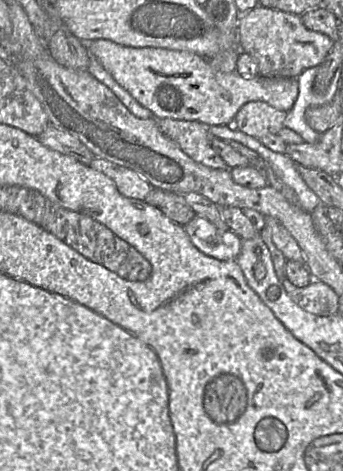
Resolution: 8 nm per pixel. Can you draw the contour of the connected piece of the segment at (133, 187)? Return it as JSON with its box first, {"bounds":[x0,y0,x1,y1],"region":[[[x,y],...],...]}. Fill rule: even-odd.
{"bounds":[89,158,153,201],"region":[[[94,158],[89,167],[112,179],[119,193],[127,198],[144,201],[153,187],[139,174],[101,158]]]}

